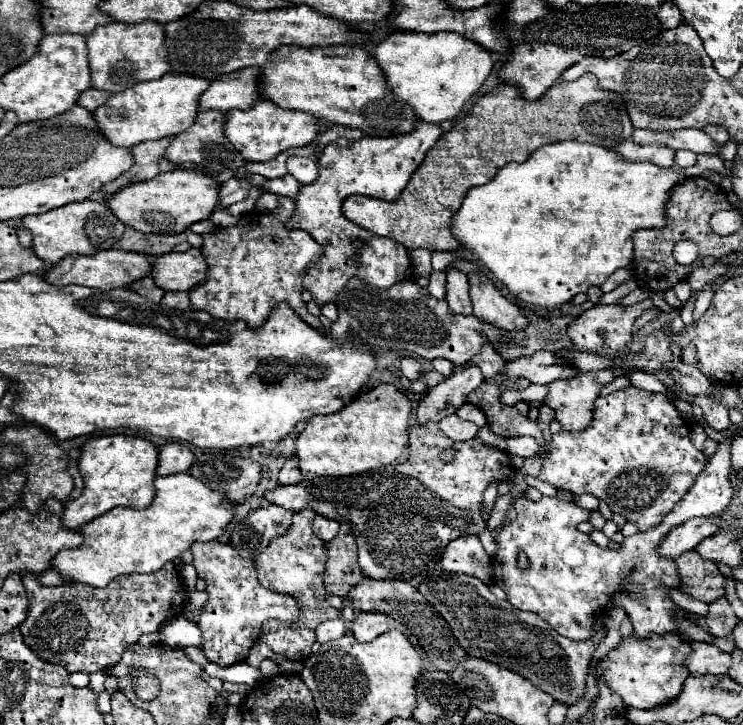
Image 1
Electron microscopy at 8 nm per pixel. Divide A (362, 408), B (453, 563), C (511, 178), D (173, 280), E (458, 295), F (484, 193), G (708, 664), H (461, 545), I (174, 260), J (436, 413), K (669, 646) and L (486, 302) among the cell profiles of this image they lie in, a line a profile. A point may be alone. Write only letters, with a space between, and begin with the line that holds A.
A
B H
C F
D I
E
G
J
K
L

